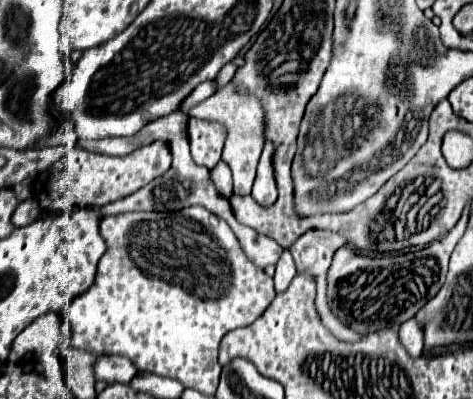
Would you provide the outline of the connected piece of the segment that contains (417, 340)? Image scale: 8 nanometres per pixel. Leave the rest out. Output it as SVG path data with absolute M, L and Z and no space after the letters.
M410 319L400 327L398 333L400 333L400 341L406 347L406 351L412 357L420 357L422 347L424 347L424 331L422 331L420 323L416 319Z

